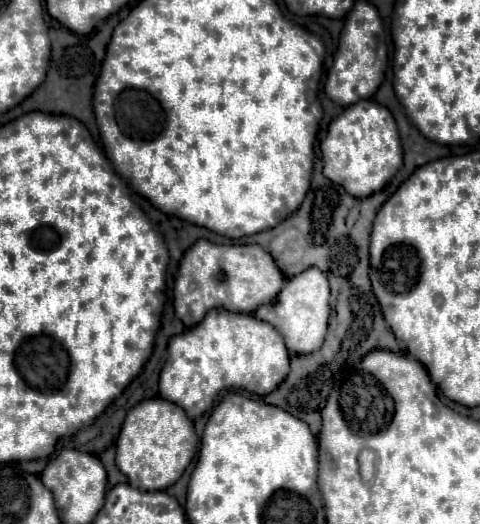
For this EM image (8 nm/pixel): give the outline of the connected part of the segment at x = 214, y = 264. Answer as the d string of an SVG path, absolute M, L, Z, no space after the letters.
M198 239L180 261L174 285L174 311L186 327L194 327L212 307L252 313L256 307L274 299L282 285L282 271L260 245L214 245Z

